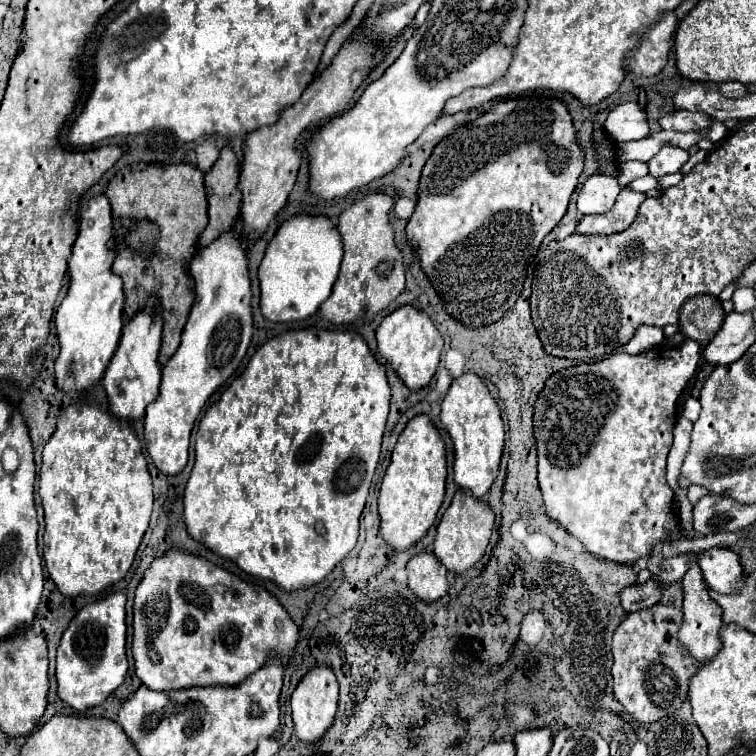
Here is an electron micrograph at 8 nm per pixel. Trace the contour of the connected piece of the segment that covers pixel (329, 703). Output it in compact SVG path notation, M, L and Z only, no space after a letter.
M327 666L311 670L295 688L291 696L291 710L293 710L293 724L295 724L295 734L303 744L317 744L323 740L327 730L335 722L337 714L337 680L333 672L329 672Z

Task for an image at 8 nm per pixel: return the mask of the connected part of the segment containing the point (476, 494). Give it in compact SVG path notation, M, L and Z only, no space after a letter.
M465 372L453 378L449 392L441 402L439 420L453 440L455 484L459 488L471 490L473 498L481 500L489 492L493 480L497 478L503 444L505 444L505 428L493 396L489 394L487 386L481 382L477 374Z

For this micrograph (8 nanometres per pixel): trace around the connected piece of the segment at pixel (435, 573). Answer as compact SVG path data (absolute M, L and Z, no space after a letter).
M423 552L407 564L407 586L421 602L429 604L447 594L445 574L447 570L435 560L435 556L431 552Z

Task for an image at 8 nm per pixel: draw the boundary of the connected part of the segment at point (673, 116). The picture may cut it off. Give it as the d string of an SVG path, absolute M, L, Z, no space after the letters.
M669 110L659 118L659 126L663 130L677 130L677 132L691 132L709 126L709 116L703 112L689 112L689 110Z

